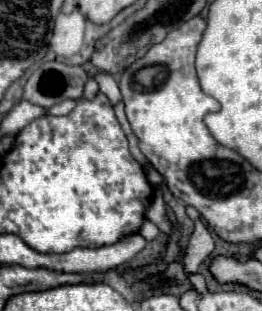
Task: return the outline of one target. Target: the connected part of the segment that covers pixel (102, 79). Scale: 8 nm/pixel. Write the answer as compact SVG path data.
M98 73L98 75L96 75L96 81L98 81L98 85L100 85L100 91L102 91L104 95L108 95L108 99L110 99L114 105L116 105L118 101L122 101L120 87L118 87L118 83L114 81L112 75L108 75L108 73Z

